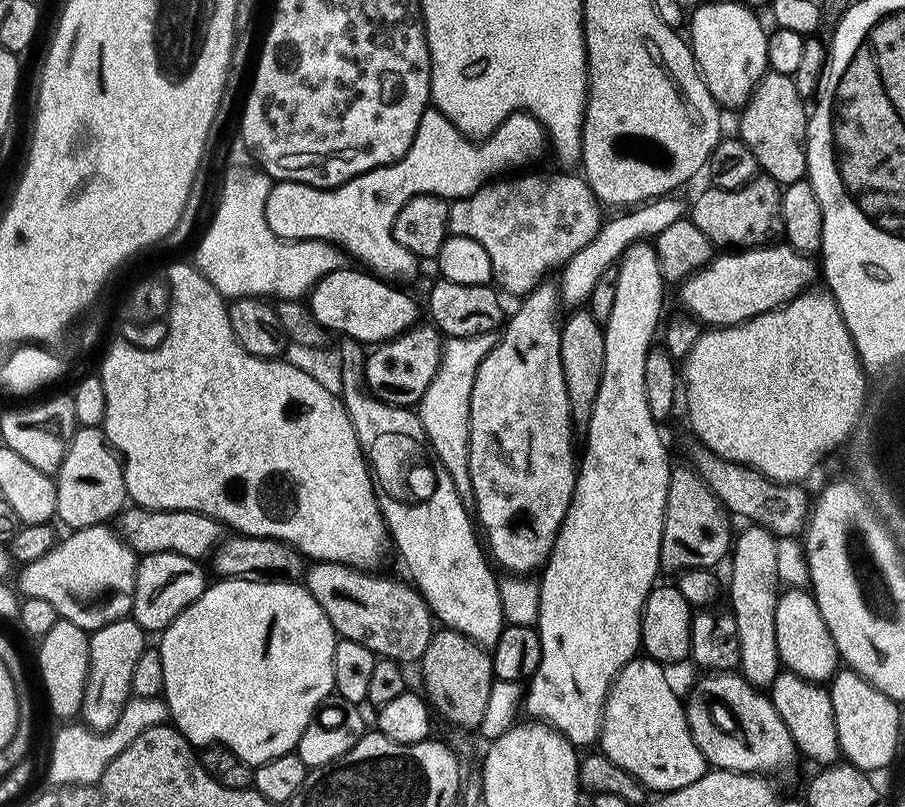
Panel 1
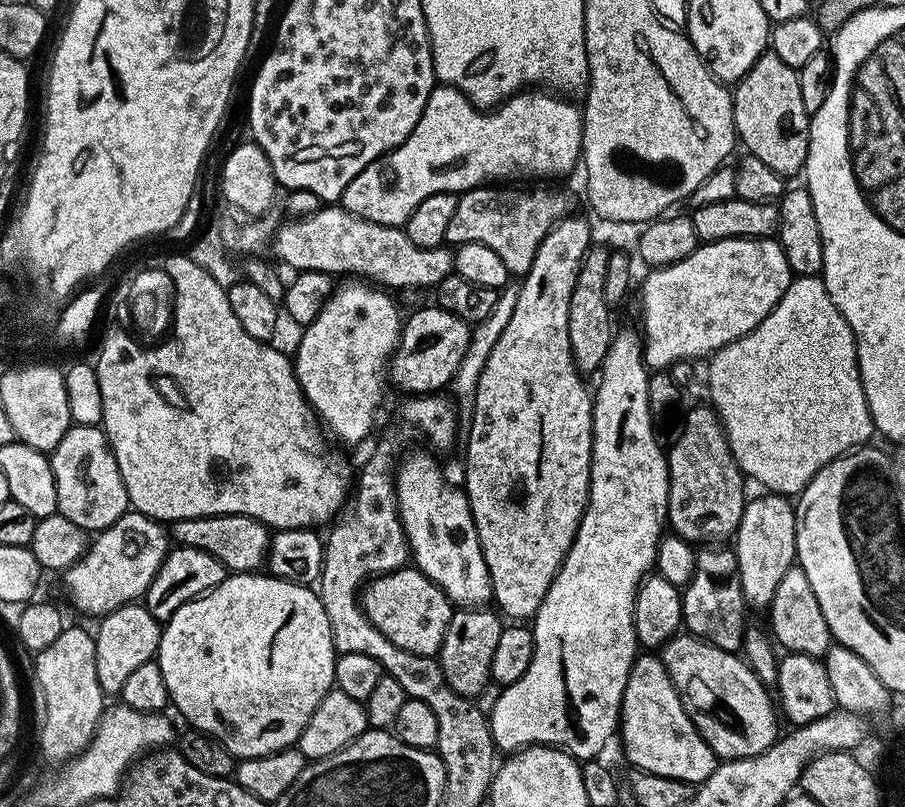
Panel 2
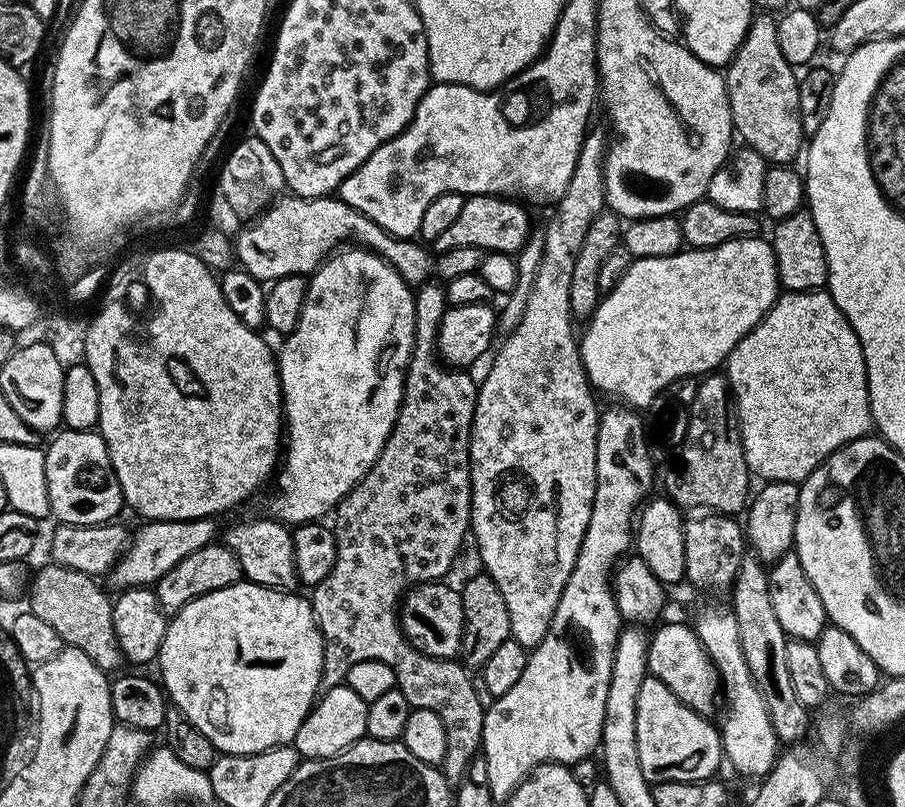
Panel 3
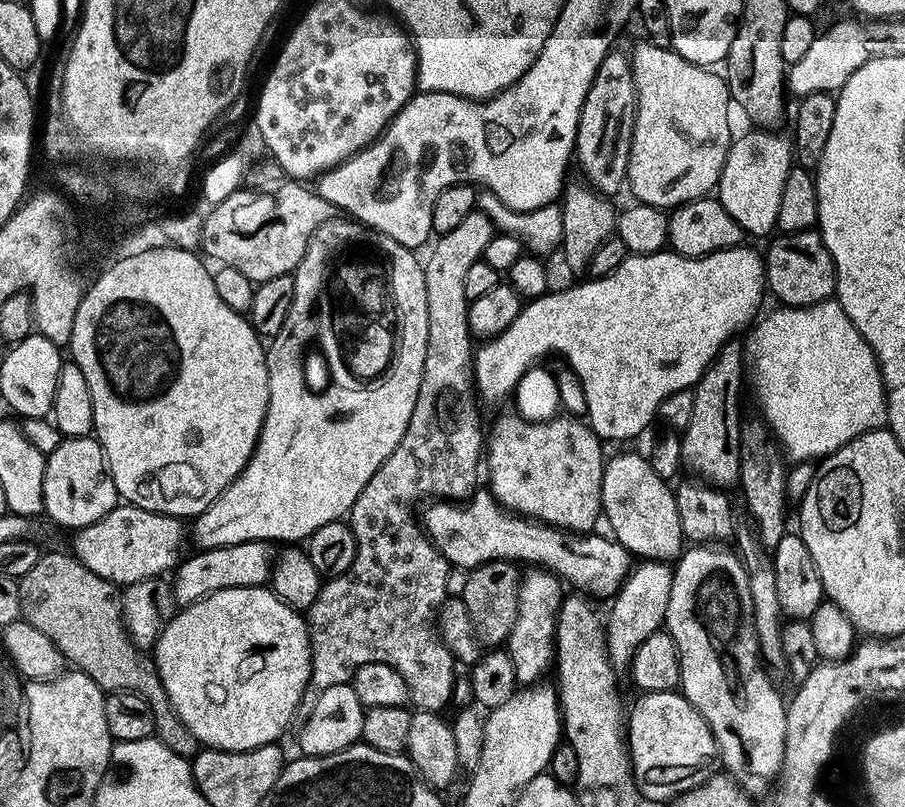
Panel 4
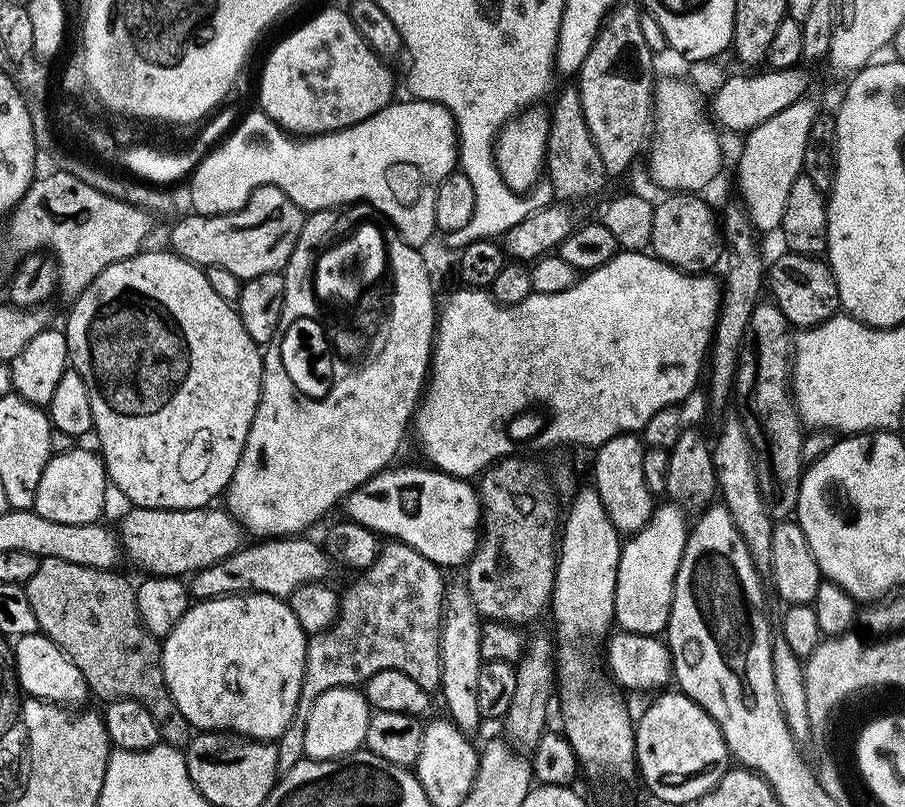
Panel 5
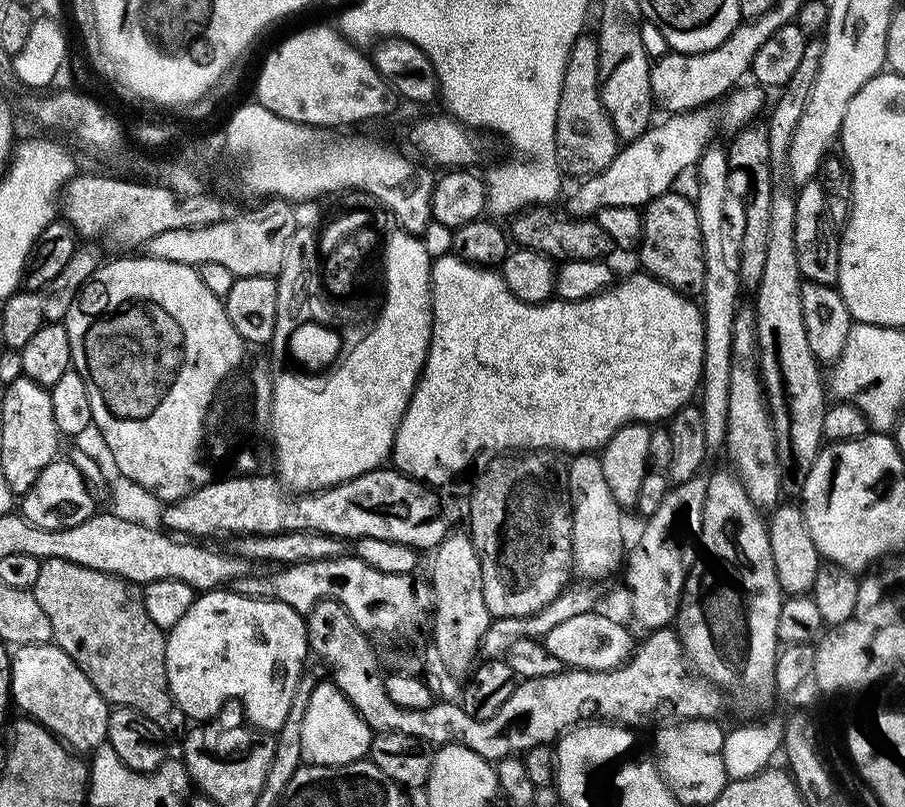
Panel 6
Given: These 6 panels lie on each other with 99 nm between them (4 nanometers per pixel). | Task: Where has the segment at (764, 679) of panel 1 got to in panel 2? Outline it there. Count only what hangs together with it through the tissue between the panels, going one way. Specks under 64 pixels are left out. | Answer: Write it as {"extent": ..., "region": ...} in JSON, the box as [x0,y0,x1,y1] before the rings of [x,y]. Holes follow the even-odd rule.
{"extent":[734,494,797,609],"region":[[[779,494],[760,495],[764,496],[745,503],[742,522],[734,537],[740,585],[749,609],[767,609],[774,598],[774,590],[778,590],[778,582],[782,582],[784,575],[797,563],[796,509],[793,501]]]}

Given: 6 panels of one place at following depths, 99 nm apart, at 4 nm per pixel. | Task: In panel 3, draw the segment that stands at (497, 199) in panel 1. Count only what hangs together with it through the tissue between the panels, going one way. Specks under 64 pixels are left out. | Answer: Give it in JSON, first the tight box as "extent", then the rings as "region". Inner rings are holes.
{"extent":[434,196,528,253],"region":[[[470,196],[465,199],[458,218],[434,241],[440,252],[452,252],[455,248],[483,248],[485,253],[516,251],[528,240],[528,212],[523,203],[512,198],[498,196]]]}

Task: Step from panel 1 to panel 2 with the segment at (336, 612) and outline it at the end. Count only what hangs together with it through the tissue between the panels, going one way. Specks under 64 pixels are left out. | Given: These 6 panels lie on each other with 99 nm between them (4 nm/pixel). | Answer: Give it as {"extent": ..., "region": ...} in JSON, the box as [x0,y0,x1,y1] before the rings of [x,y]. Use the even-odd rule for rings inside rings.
{"extent":[358,566,454,657],"region":[[[415,566],[375,577],[363,589],[358,603],[368,621],[391,642],[393,649],[401,648],[412,656],[435,657],[439,653],[454,611],[442,589]]]}

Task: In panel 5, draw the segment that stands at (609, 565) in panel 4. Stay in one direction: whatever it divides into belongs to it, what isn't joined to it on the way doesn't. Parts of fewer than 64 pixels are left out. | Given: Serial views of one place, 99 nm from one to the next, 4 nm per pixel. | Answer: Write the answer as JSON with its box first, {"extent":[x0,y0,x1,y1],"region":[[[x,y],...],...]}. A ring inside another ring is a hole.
{"extent":[342,466,482,569],"region":[[[389,466],[383,472],[376,472],[362,486],[345,496],[342,509],[349,521],[361,524],[375,532],[377,537],[387,538],[392,542],[399,542],[418,550],[422,558],[430,558],[430,562],[439,564],[441,569],[456,568],[467,565],[476,547],[480,545],[482,535],[482,509],[480,506],[480,493],[472,488],[467,479],[451,476],[445,472],[438,472],[431,466],[424,468],[396,468]]]}

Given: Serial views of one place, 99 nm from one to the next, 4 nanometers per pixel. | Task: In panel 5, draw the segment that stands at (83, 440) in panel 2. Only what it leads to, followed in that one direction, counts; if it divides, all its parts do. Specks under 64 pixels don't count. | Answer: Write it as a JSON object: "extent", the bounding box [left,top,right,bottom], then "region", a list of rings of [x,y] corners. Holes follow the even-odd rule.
{"extent":[34,446,109,524],"region":[[[75,446],[69,452],[53,455],[46,470],[42,470],[34,511],[42,518],[50,518],[50,522],[95,524],[104,515],[103,499],[109,483],[103,459],[95,451]]]}

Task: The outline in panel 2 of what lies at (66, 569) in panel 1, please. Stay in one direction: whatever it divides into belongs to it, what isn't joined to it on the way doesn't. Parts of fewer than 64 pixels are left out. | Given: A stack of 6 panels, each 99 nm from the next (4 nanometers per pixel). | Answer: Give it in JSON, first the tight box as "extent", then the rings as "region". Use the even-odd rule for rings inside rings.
{"extent":[62,510,170,618],"region":[[[135,510],[124,513],[118,522],[114,522],[109,528],[104,529],[89,543],[88,549],[84,551],[84,557],[74,566],[70,566],[62,576],[64,584],[68,587],[68,596],[72,604],[80,612],[88,616],[103,618],[122,606],[139,601],[144,593],[148,591],[150,582],[158,574],[162,562],[168,557],[170,551],[170,532],[159,520],[152,520]]]}

